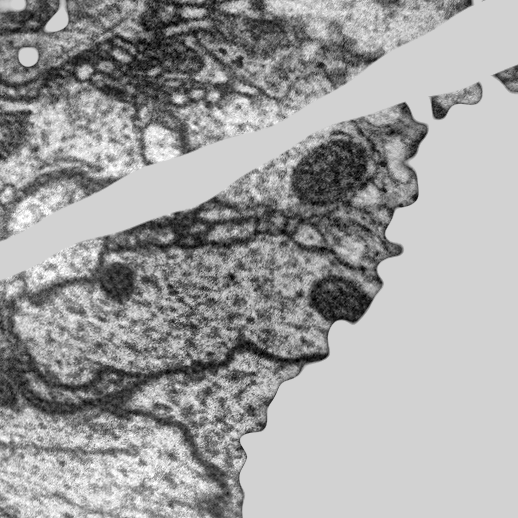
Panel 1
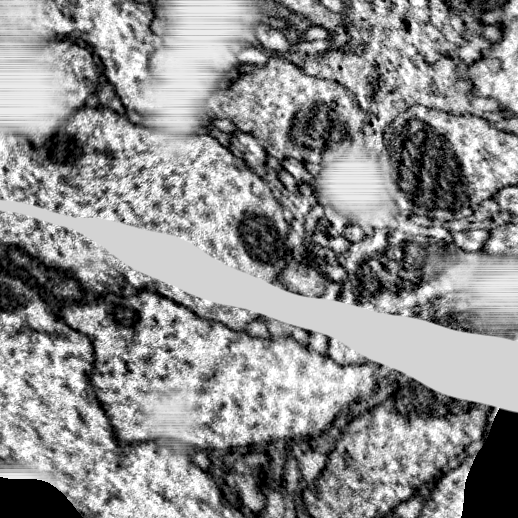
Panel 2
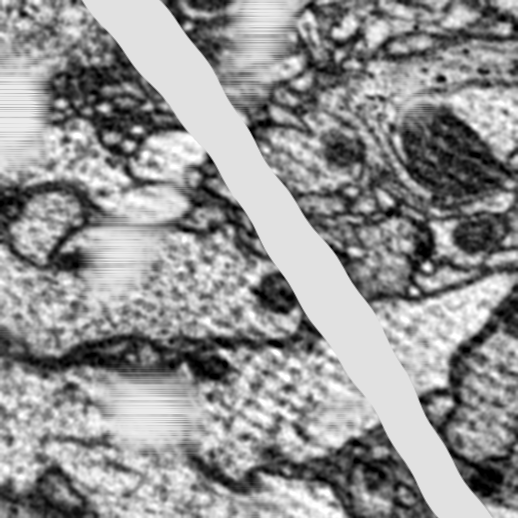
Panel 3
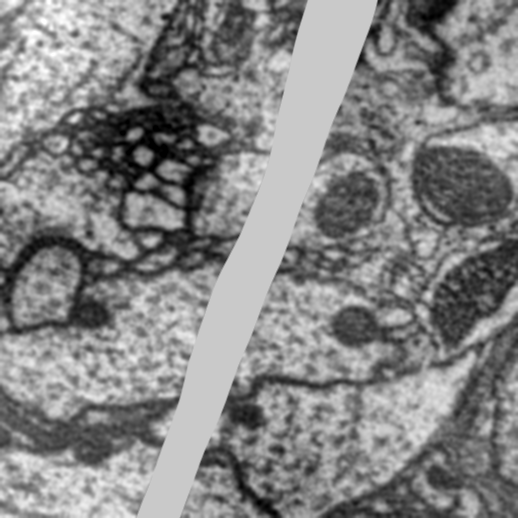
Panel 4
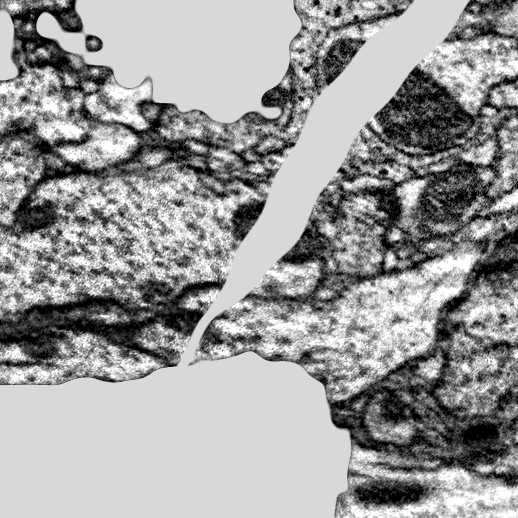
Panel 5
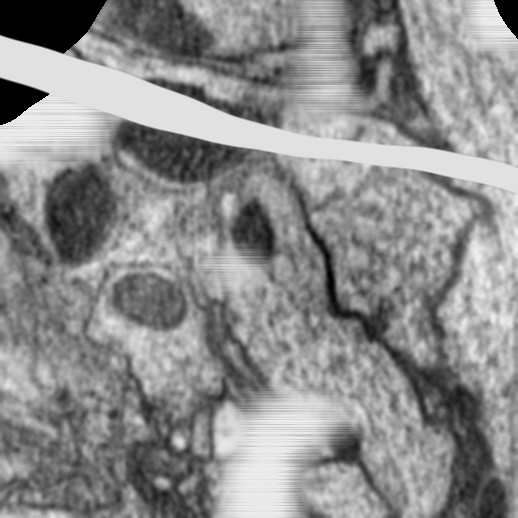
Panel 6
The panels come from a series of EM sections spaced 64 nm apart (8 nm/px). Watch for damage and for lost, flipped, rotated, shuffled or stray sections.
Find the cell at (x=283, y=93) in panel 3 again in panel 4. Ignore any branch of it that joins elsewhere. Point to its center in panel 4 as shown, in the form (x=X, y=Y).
(x=206, y=134)

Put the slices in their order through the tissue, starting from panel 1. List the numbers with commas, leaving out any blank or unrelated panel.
1, 6, 4, 2, 5, 3

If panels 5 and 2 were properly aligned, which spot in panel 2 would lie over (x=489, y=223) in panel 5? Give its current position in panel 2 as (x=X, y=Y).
(x=439, y=302)

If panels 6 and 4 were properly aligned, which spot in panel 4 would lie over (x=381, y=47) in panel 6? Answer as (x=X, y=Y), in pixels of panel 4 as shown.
(x=461, y=503)

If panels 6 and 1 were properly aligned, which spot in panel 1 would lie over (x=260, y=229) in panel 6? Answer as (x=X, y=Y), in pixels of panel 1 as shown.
(x=337, y=310)

